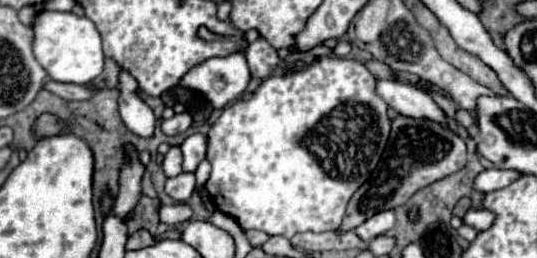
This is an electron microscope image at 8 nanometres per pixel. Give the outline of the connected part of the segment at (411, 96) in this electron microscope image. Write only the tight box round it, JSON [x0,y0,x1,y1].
[375,79,447,125]

